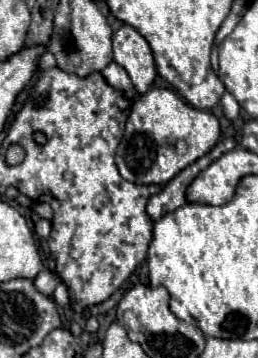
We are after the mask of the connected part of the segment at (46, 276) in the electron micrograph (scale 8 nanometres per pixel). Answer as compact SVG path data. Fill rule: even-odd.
M41 270L33 282L35 282L37 290L39 290L43 296L49 296L49 298L51 298L53 292L55 292L55 286L57 286L57 276L55 276L51 270Z

